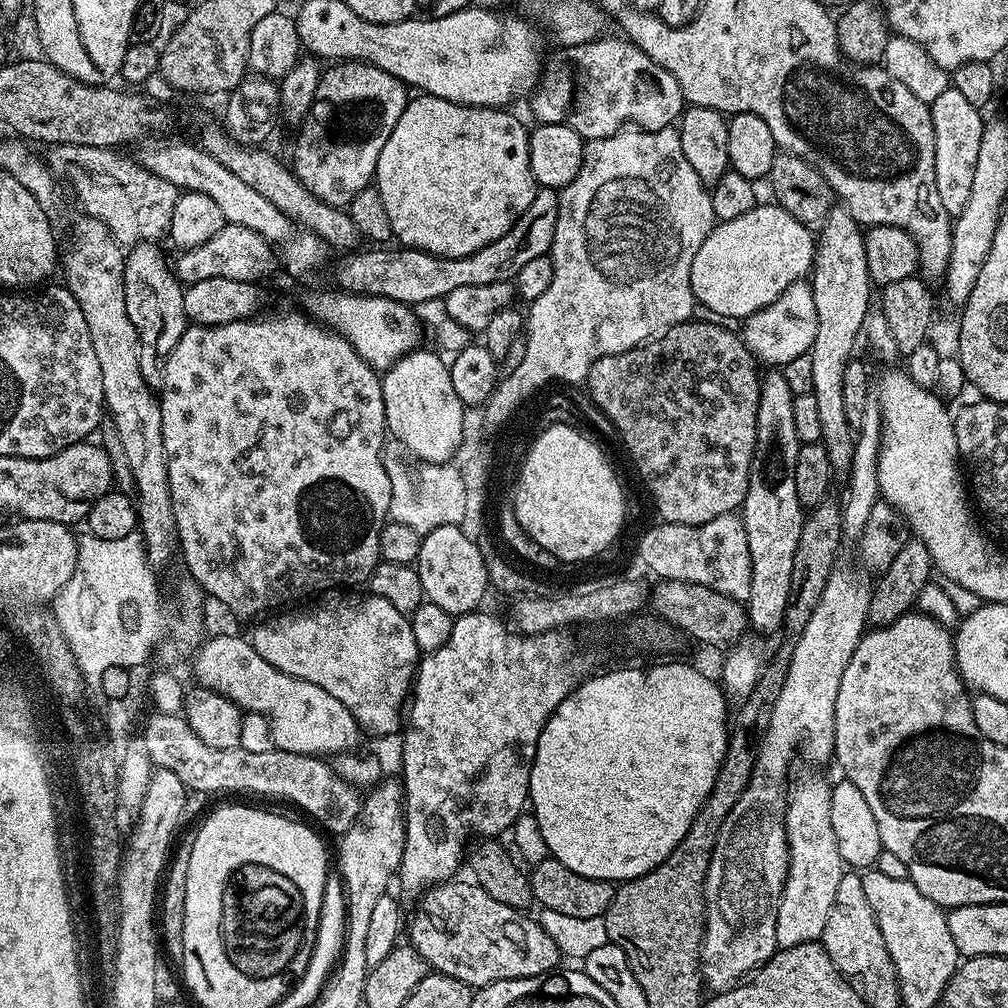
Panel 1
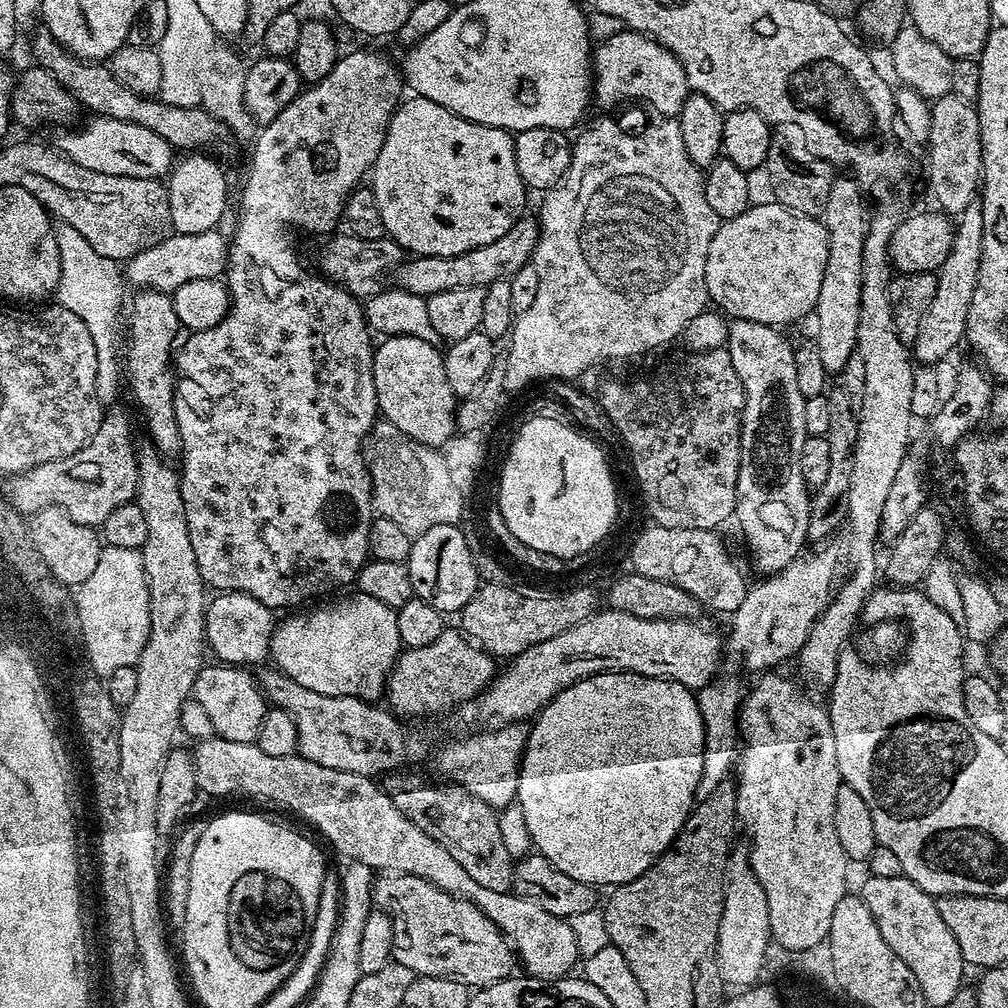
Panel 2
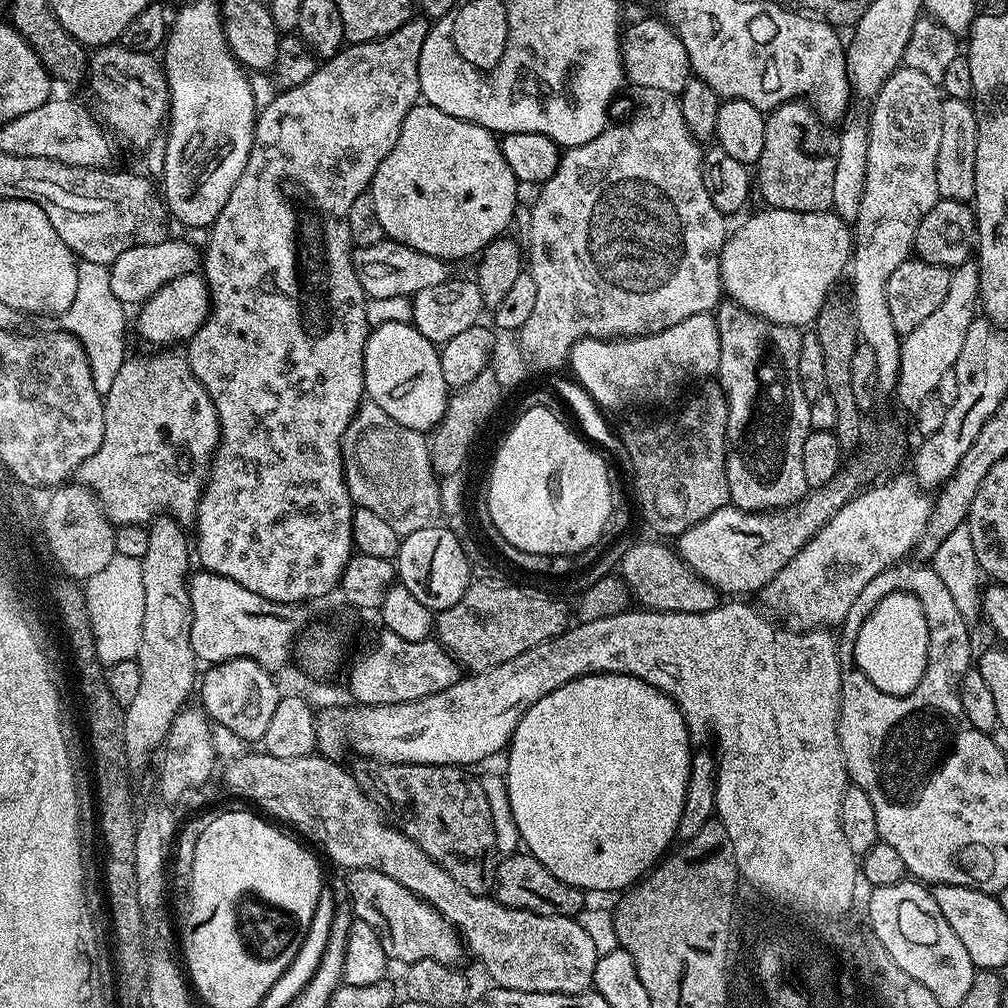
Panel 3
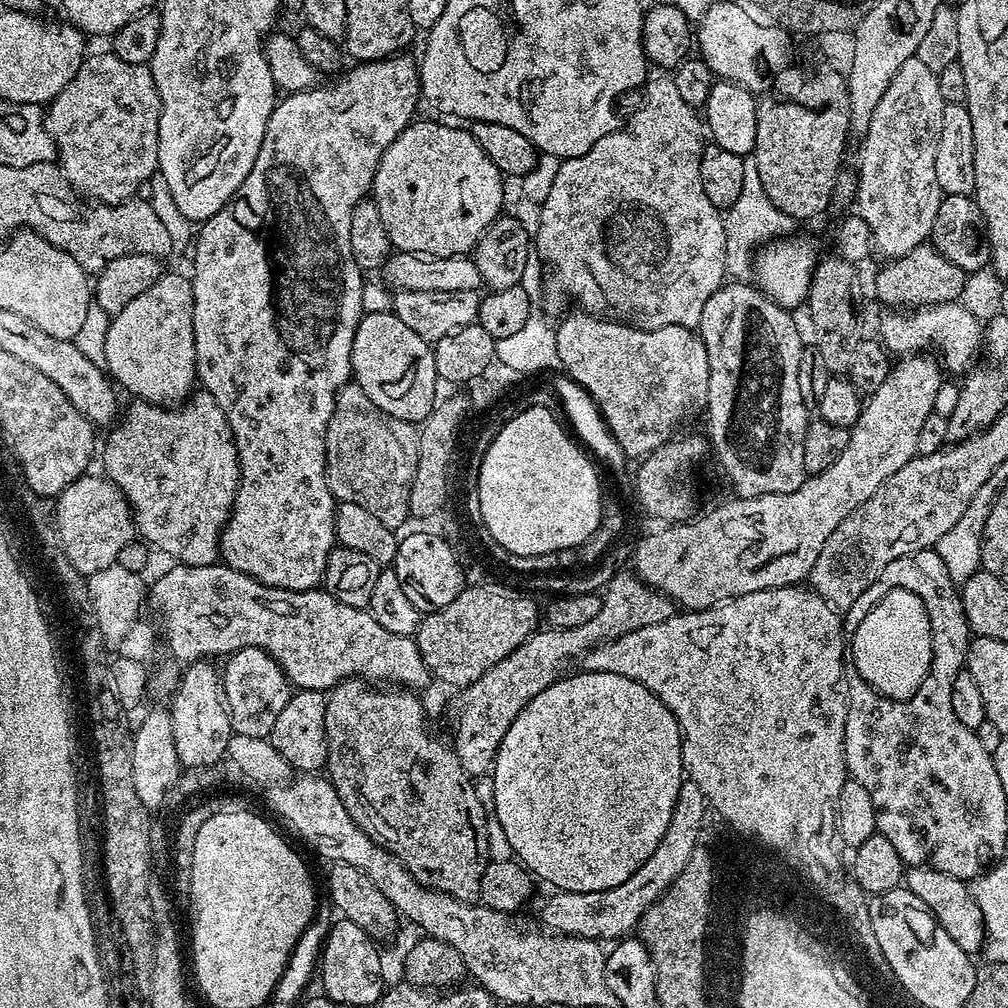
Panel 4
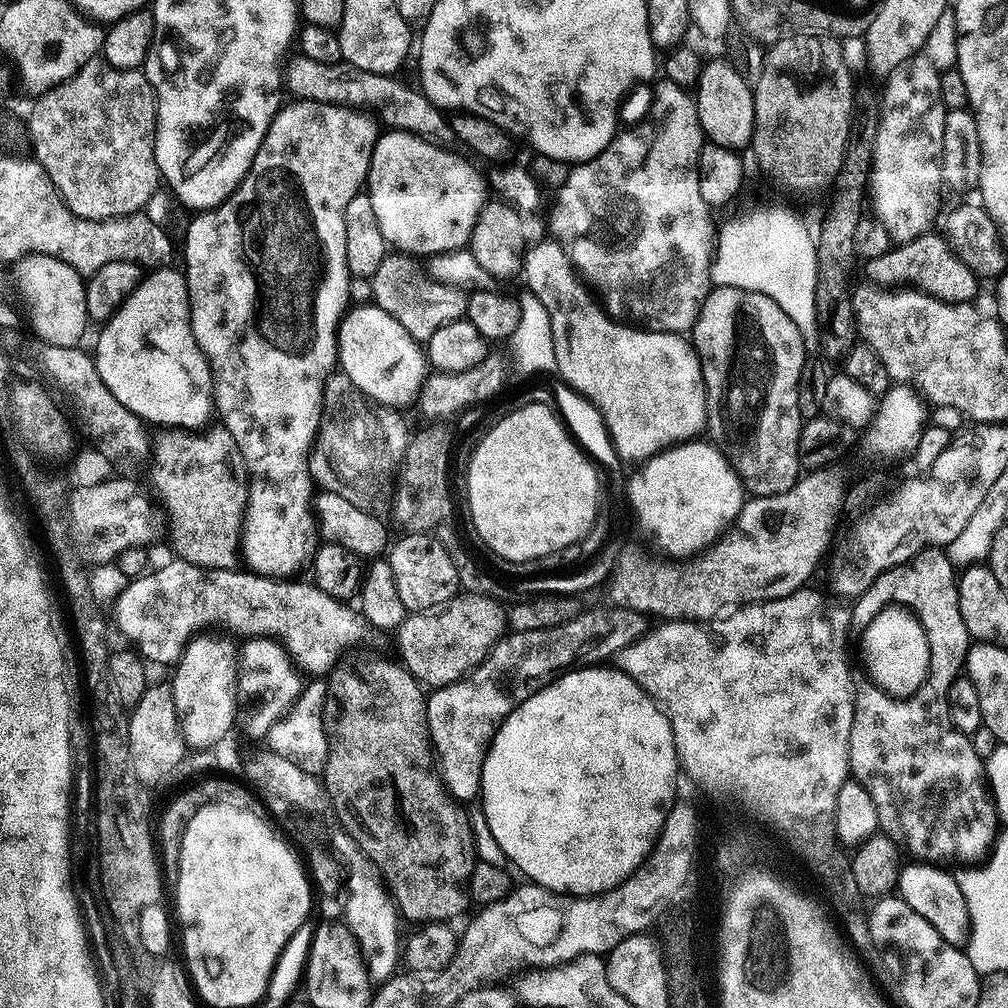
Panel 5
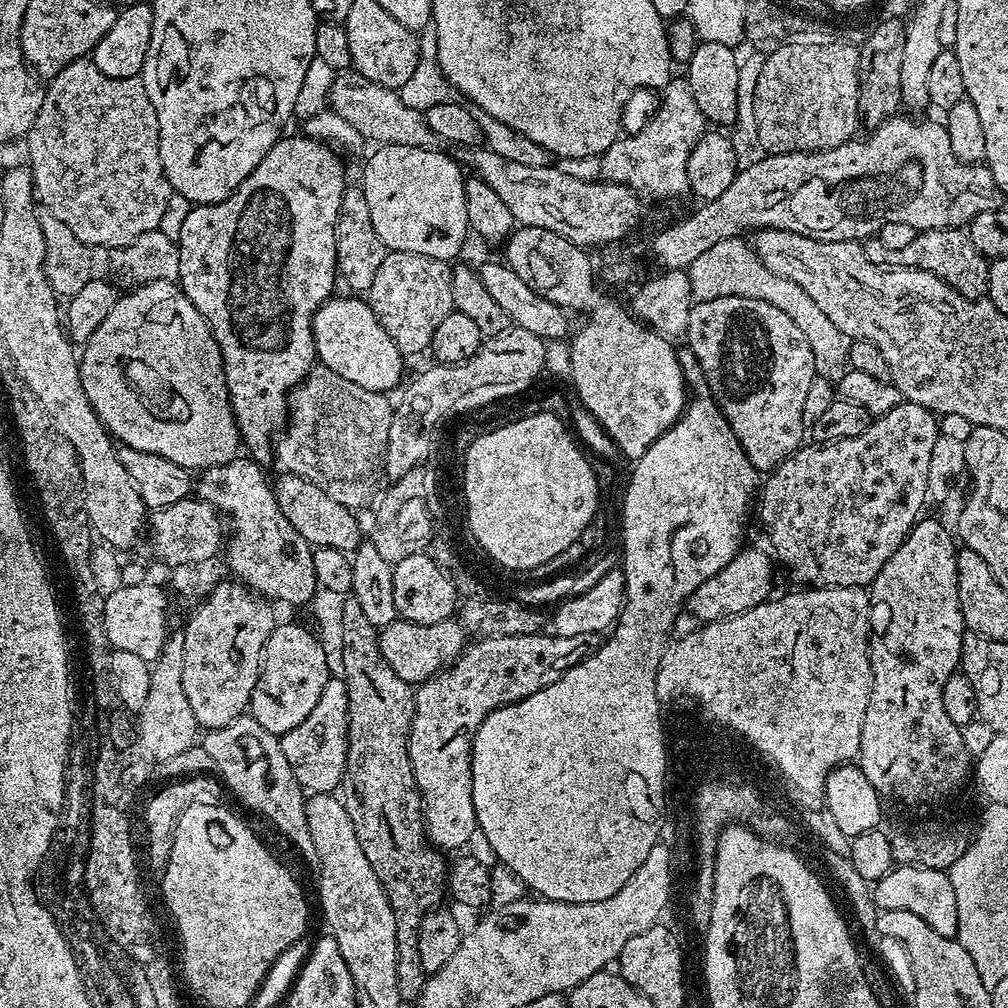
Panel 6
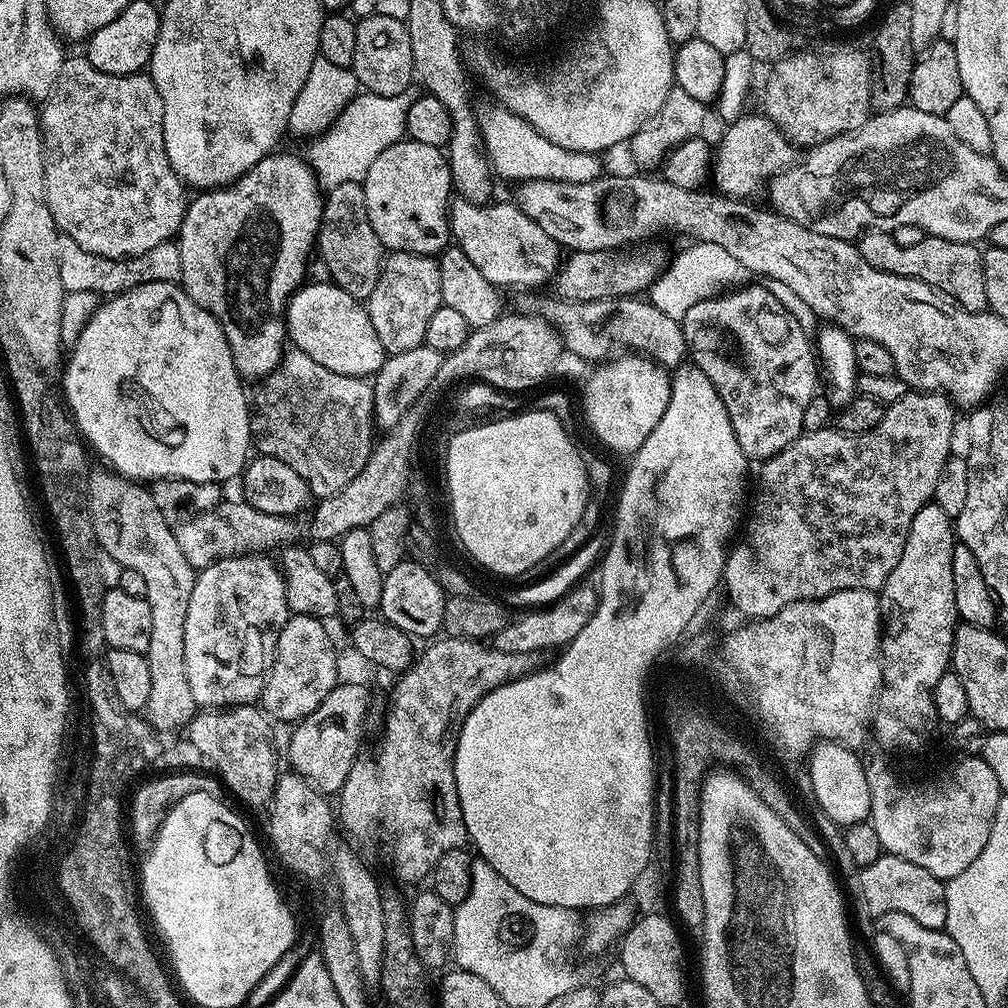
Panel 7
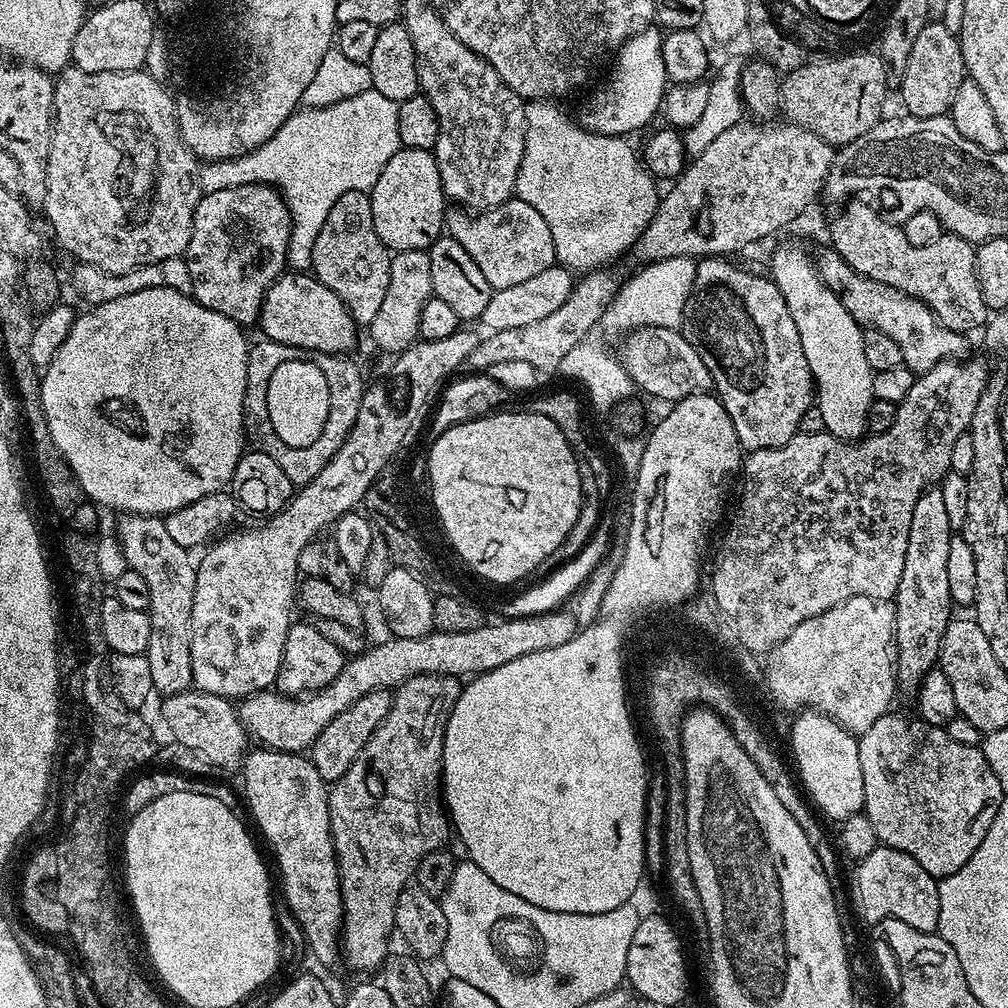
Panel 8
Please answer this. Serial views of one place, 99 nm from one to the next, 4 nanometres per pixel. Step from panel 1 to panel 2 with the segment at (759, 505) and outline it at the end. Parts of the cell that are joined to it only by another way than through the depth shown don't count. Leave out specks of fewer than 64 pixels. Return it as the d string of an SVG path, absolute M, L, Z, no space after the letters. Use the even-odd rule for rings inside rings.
M733 319L728 326L727 349L730 354L730 362L734 362L734 370L738 370L738 378L742 382L744 391L744 413L742 414L742 426L740 427L740 469L738 470L738 486L736 487L736 511L734 513L735 523L740 523L744 531L744 540L752 551L752 560L760 574L773 574L781 572L786 565L796 559L805 551L804 544L809 543L808 523L810 522L810 489L802 478L802 466L799 460L802 459L802 442L806 442L808 431L806 430L806 397L802 390L798 390L798 370L794 366L794 354L796 349L793 341L788 341L783 336L779 327L762 322L750 322L749 320Z

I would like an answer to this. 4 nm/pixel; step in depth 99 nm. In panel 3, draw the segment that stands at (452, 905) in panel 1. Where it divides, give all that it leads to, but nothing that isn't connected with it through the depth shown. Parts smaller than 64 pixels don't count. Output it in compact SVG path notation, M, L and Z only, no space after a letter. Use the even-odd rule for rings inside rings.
M369 868L353 869L347 876L350 910L355 919L376 928L389 961L407 966L416 961L434 960L454 966L460 962L461 956L463 958L463 940L459 932L432 906L407 890L406 886L381 871Z

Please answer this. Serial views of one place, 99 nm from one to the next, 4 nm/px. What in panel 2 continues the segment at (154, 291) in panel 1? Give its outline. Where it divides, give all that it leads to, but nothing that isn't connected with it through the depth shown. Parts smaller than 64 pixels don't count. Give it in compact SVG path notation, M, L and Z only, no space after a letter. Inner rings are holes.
M140 290L132 300L132 341L126 344L126 388L132 391L132 400L140 407L148 423L151 443L161 453L180 451L178 422L174 414L176 405L176 382L174 379L174 357L188 341L190 329L174 310L174 302L167 292Z

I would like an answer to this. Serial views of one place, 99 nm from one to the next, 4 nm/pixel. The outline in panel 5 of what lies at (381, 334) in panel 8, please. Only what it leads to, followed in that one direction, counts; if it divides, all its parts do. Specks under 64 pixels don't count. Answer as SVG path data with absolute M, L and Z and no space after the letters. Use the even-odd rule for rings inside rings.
M399 250L385 256L382 266L374 270L371 278L372 297L377 308L386 310L406 334L413 336L417 342L427 342L430 334L446 322L465 319L468 311L468 298L463 288L452 284L443 284L432 275L417 257L407 255Z

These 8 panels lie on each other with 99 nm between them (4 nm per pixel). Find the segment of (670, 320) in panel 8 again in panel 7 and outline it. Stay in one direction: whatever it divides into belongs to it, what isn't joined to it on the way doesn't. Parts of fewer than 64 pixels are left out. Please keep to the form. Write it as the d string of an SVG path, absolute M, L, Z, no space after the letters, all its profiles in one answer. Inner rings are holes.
M693 243L693 248L684 248L661 272L659 278L652 283L650 299L662 314L670 314L670 318L683 321L686 310L698 302L708 300L717 295L725 286L740 286L749 279L750 274L740 265L738 258L730 258L722 246ZM745 279L745 280L744 280ZM723 284L728 284L724 285ZM721 287L721 288L720 288Z

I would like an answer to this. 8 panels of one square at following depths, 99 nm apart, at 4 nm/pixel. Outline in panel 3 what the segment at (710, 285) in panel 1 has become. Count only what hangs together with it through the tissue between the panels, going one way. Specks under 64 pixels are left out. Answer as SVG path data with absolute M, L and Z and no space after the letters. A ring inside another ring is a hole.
M765 207L764 212L745 215L736 229L727 233L720 255L720 283L727 299L775 324L811 325L827 302L836 279L845 275L852 259L854 232L849 221L835 212L795 212Z

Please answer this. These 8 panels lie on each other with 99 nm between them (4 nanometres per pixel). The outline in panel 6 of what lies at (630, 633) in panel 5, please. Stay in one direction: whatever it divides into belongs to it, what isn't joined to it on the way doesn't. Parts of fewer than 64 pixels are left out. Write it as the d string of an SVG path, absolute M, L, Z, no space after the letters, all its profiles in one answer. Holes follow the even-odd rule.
M541 630L525 636L486 636L469 643L455 661L443 671L429 677L415 689L412 702L412 725L408 731L408 760L420 794L424 831L437 849L460 848L468 843L470 834L477 832L476 815L472 802L472 739L478 726L494 710L516 704L530 694L550 686L554 677L579 664L589 655L589 637L549 636Z

